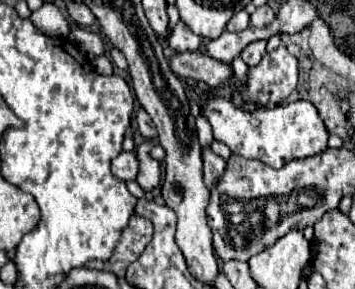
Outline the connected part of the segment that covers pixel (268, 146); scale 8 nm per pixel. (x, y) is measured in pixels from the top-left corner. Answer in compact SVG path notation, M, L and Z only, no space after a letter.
M211 97L203 103L203 115L209 119L215 139L225 143L231 153L263 161L273 169L281 169L293 159L319 155L327 149L329 131L325 129L321 117L317 115L317 109L309 101L281 103L277 107L261 107L255 113L247 113L235 107L229 99Z

